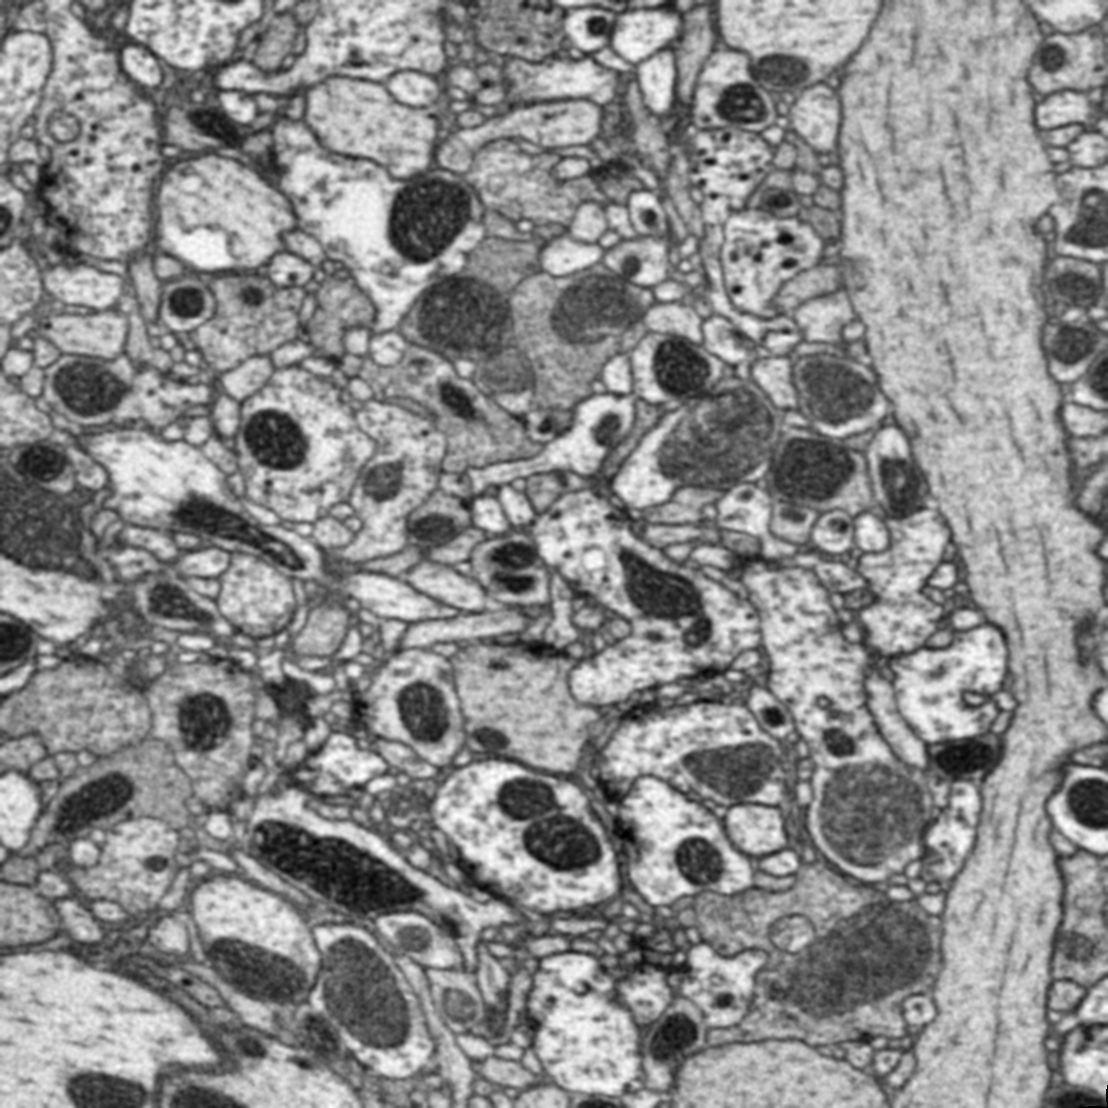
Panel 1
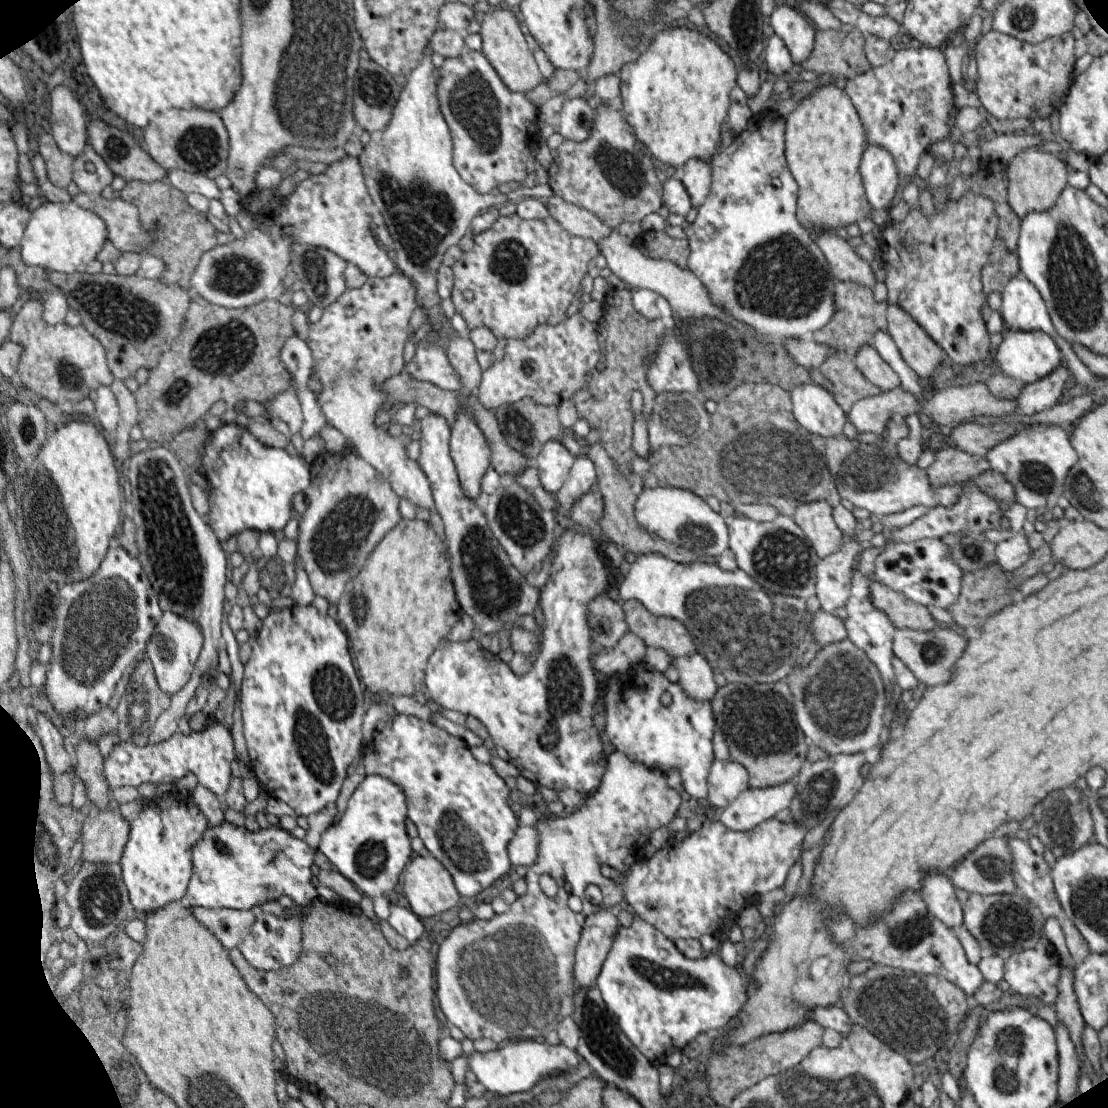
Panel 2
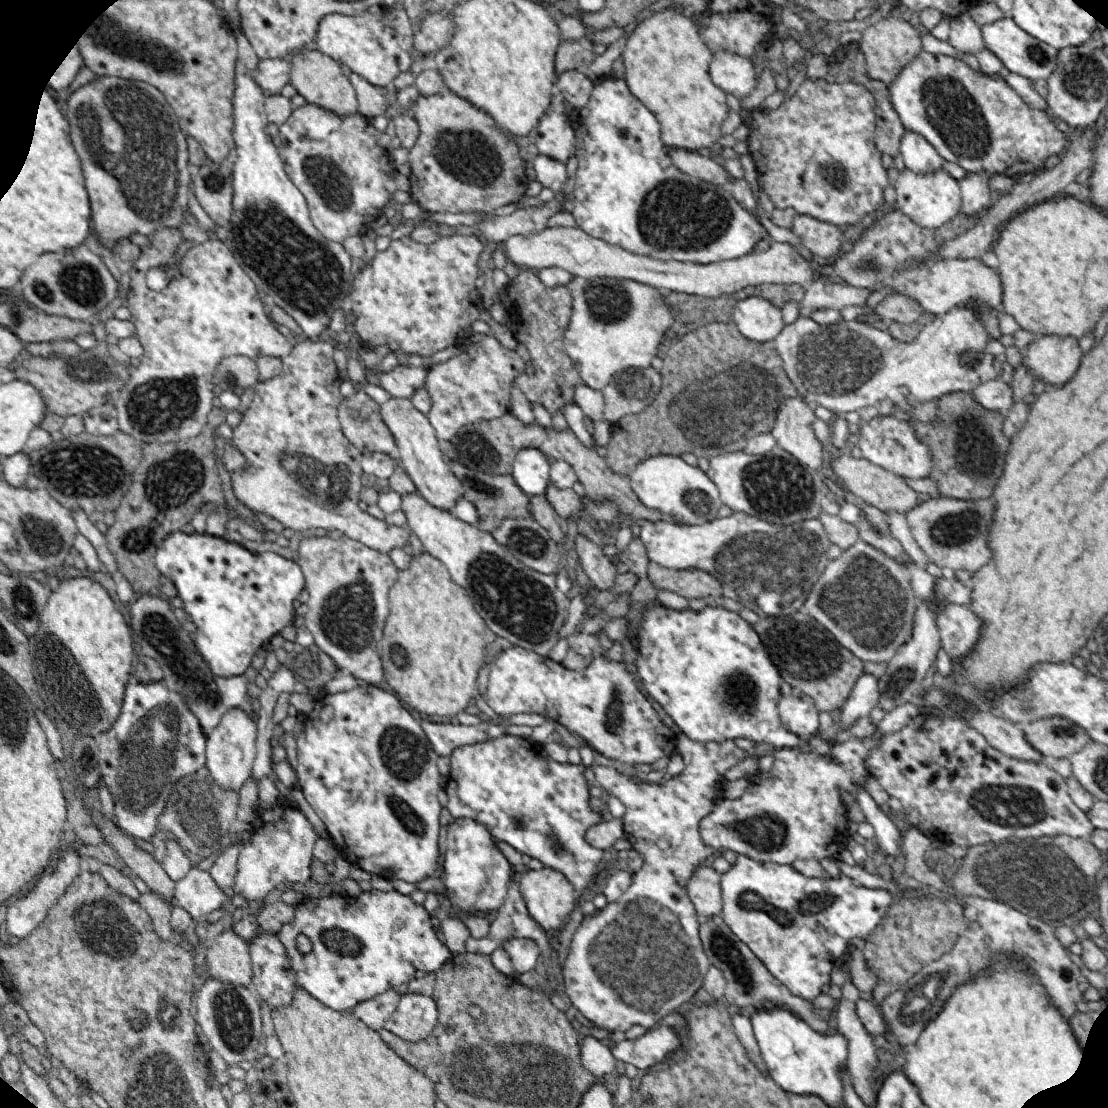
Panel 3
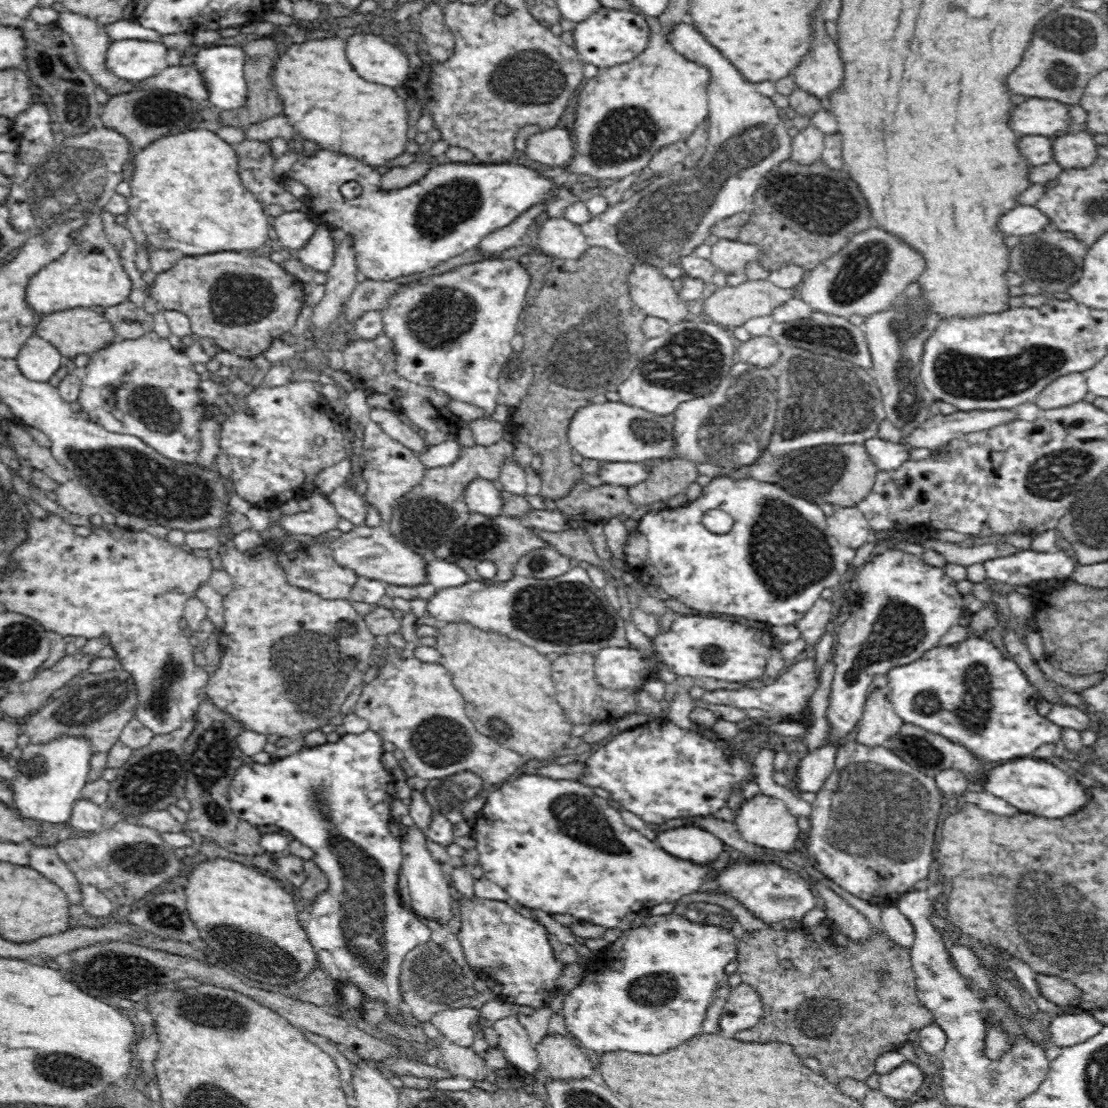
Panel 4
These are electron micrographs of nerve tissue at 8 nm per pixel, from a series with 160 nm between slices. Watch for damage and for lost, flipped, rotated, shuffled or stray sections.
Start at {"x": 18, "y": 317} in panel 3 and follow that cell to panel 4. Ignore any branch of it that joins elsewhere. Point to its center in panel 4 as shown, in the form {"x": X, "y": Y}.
{"x": 27, "y": 698}

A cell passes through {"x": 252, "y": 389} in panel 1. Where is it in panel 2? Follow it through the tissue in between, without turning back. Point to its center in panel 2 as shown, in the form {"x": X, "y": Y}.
{"x": 577, "y": 221}

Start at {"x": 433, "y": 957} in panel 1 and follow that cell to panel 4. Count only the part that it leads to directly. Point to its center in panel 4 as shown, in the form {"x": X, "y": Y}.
{"x": 431, "y": 893}

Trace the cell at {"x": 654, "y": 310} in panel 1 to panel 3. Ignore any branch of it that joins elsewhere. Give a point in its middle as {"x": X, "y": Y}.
{"x": 793, "y": 432}

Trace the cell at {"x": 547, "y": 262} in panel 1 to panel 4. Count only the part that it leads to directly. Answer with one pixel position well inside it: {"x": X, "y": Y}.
{"x": 562, "y": 238}

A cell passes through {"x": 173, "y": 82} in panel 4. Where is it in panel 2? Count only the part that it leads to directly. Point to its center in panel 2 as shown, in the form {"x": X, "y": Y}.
{"x": 798, "y": 34}

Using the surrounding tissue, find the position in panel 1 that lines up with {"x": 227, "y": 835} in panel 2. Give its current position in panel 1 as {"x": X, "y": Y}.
{"x": 609, "y": 977}

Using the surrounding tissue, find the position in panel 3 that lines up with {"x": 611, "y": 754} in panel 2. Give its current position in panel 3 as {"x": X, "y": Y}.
{"x": 676, "y": 713}

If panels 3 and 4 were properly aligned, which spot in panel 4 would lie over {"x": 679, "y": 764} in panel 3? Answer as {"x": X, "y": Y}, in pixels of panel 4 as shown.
{"x": 783, "y": 639}

